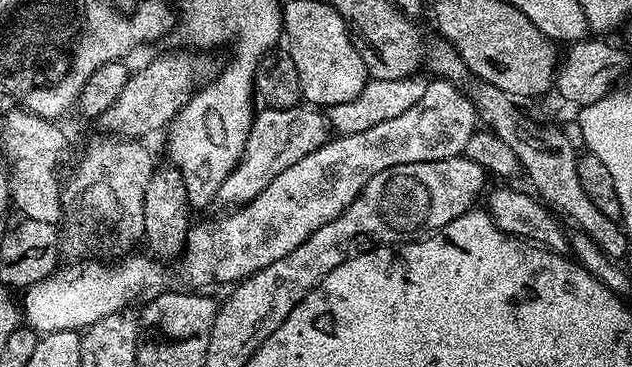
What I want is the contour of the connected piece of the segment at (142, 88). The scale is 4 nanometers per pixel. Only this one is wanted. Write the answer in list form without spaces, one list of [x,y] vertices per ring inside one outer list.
[[[181,49],[178,55],[161,55],[151,60],[146,67],[134,70],[127,85],[123,85],[123,93],[119,93],[115,105],[111,105],[111,109],[101,115],[99,126],[105,130],[102,132],[113,137],[145,137],[141,135],[149,135],[152,131],[164,132],[210,74],[201,55],[204,54]]]

